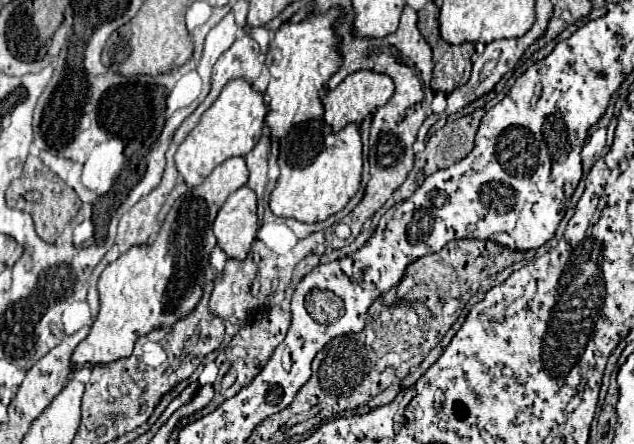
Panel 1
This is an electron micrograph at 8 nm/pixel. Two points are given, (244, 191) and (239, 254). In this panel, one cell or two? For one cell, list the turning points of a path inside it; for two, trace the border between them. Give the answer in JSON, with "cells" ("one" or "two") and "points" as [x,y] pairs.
{"cells":"one","points":[[238,223]]}

